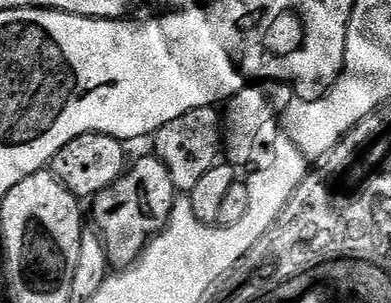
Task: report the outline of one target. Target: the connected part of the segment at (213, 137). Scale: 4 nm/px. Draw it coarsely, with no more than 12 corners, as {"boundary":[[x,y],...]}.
{"boundary":[[193,108],[153,133],[179,193],[219,163],[223,117]]}

